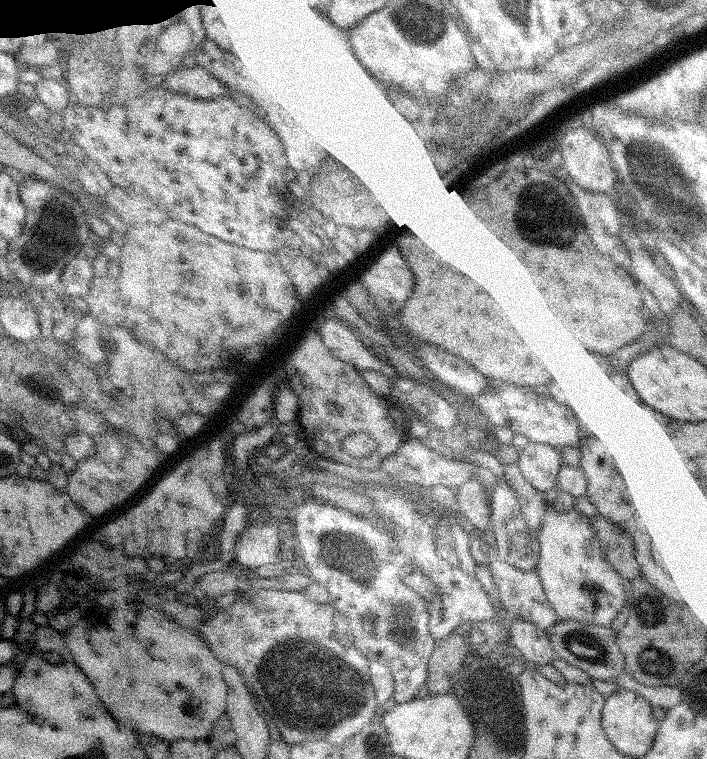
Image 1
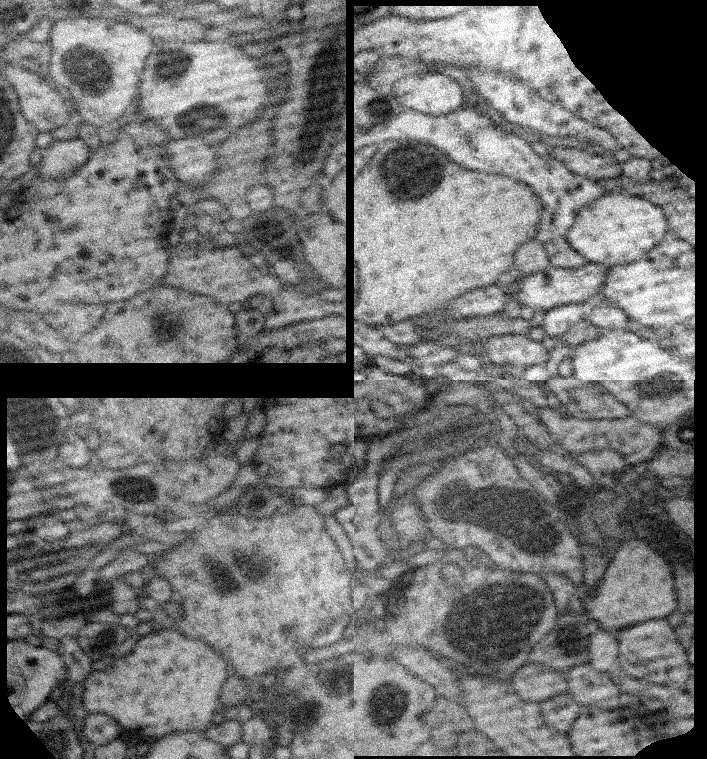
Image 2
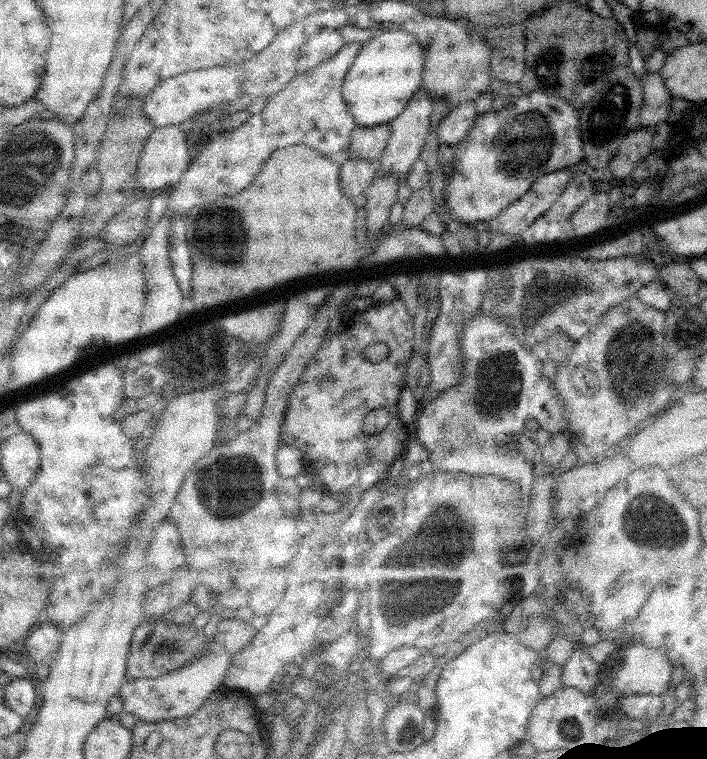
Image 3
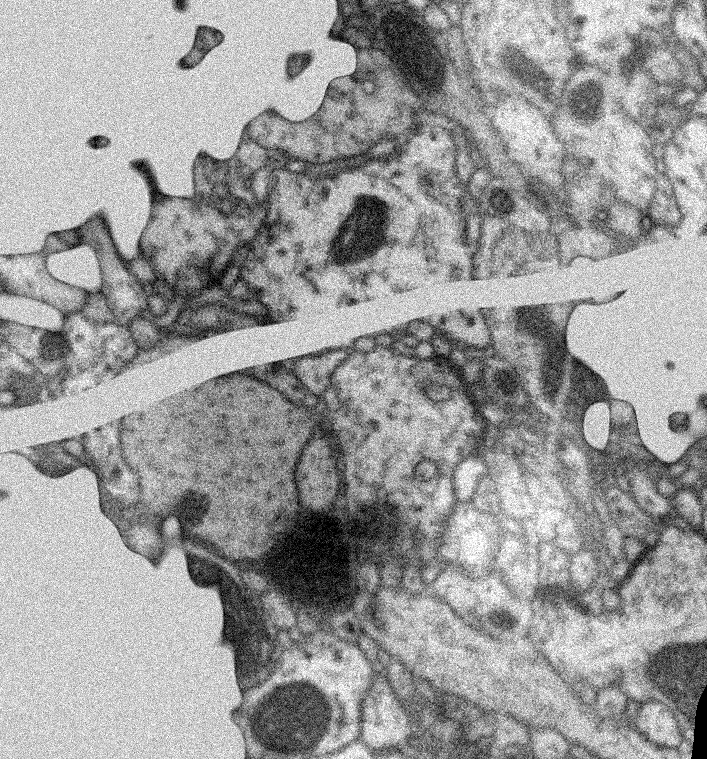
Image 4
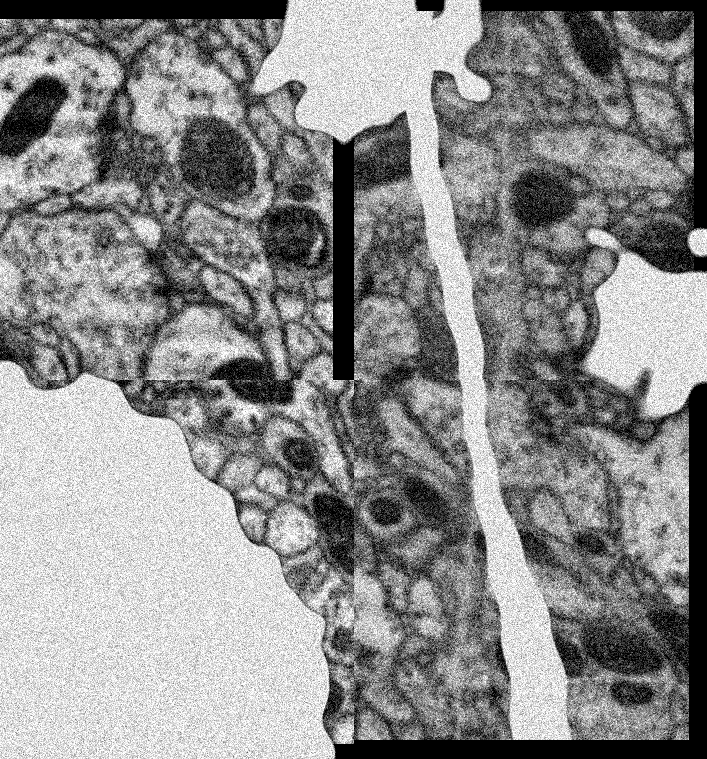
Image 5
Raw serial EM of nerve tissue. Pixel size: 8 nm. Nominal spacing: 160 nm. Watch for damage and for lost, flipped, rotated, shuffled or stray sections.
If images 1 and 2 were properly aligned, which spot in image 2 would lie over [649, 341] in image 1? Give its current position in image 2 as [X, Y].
[571, 205]

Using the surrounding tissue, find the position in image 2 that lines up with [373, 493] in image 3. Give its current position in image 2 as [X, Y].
[270, 485]

